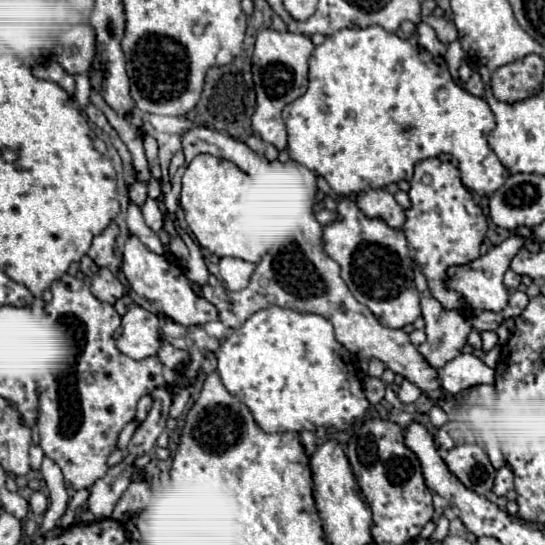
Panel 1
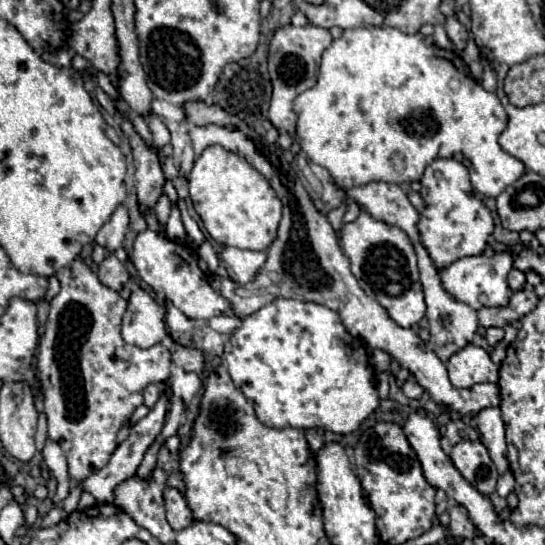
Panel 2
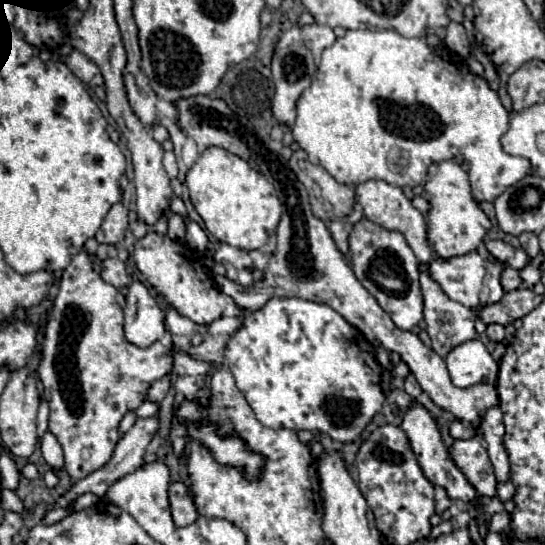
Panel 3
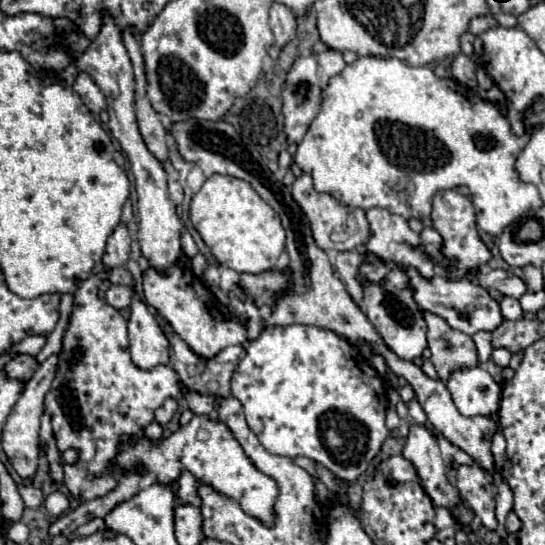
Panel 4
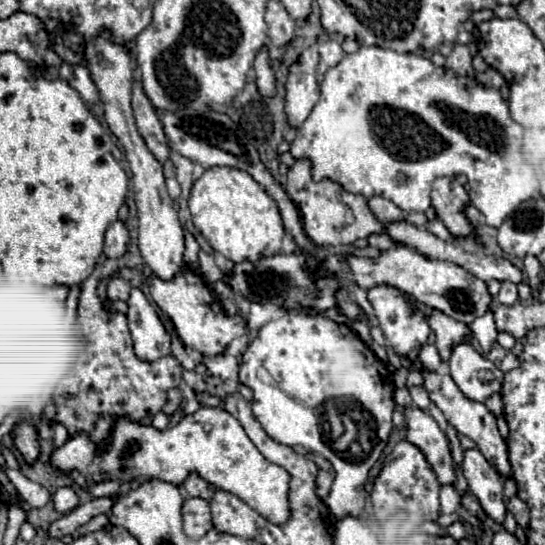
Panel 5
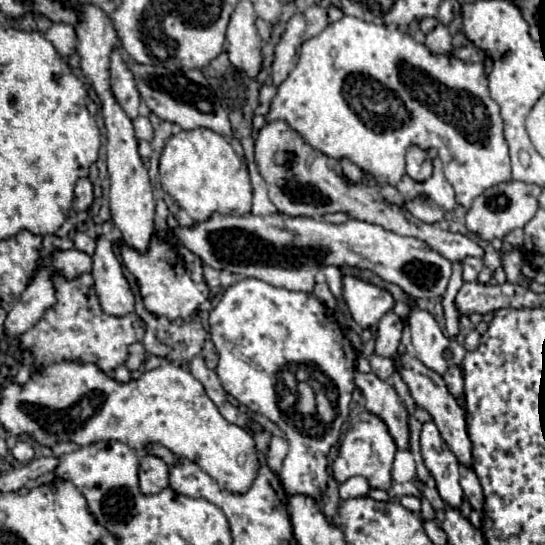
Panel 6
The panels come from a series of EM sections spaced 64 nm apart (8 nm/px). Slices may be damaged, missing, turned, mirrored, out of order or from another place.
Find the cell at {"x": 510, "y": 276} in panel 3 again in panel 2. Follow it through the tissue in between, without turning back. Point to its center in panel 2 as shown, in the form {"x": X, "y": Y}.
{"x": 515, "y": 280}

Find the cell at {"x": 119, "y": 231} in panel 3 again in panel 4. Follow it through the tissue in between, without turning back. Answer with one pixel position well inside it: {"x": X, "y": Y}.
{"x": 118, "y": 247}

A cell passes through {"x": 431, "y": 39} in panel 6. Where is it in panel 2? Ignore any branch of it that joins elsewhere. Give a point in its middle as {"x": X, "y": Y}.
{"x": 458, "y": 33}

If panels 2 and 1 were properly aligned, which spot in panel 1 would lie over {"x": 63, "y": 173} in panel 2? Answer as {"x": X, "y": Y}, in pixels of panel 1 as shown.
{"x": 53, "y": 185}

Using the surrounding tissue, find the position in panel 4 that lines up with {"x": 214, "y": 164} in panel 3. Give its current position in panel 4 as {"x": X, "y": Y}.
{"x": 219, "y": 191}

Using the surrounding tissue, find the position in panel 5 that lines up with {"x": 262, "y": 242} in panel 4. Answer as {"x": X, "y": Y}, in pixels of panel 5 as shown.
{"x": 261, "y": 235}

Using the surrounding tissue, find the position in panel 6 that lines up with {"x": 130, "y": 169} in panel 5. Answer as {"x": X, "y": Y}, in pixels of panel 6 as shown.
{"x": 104, "y": 126}

